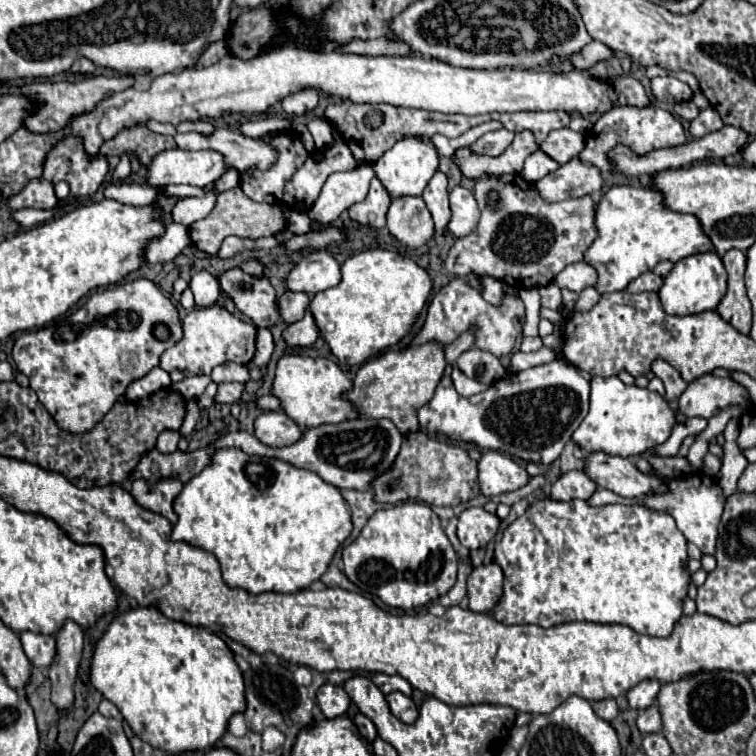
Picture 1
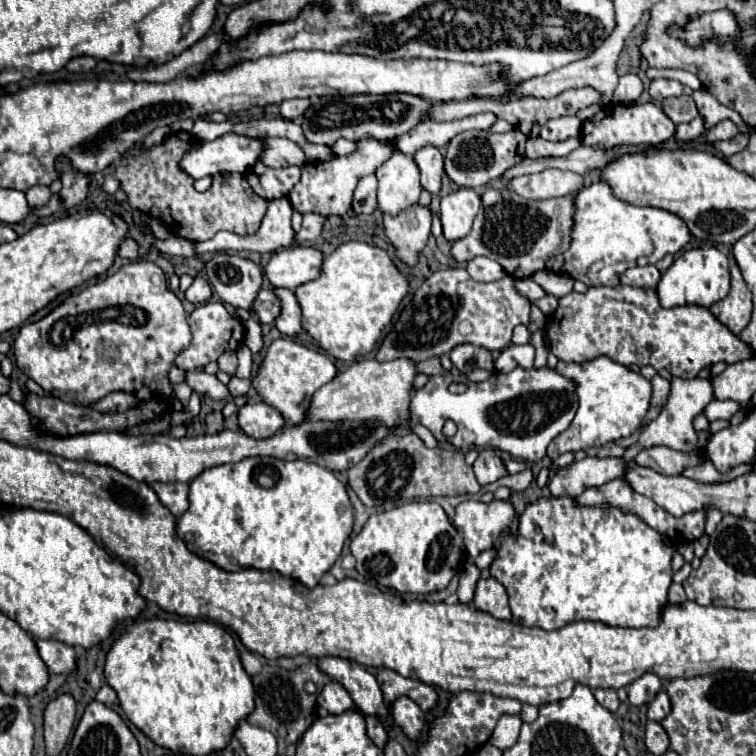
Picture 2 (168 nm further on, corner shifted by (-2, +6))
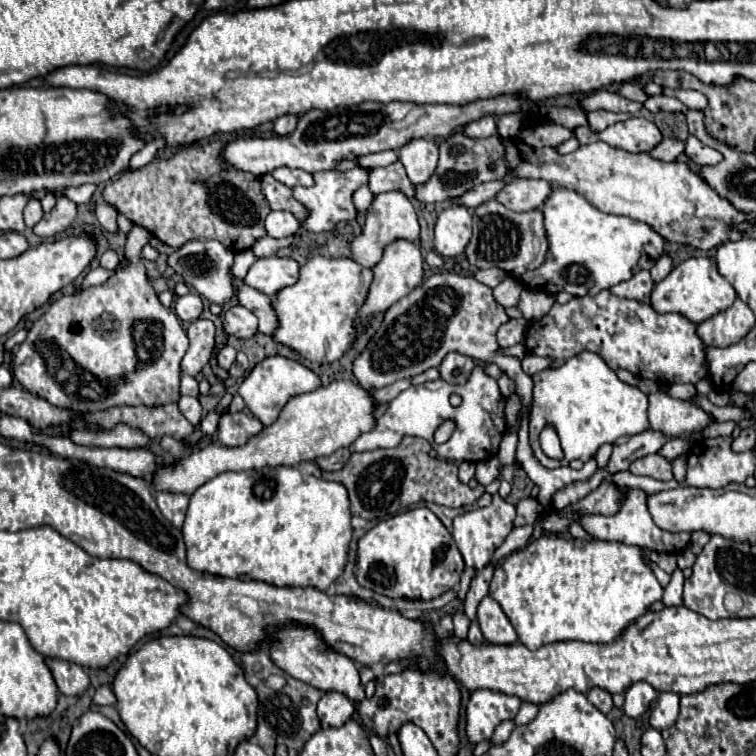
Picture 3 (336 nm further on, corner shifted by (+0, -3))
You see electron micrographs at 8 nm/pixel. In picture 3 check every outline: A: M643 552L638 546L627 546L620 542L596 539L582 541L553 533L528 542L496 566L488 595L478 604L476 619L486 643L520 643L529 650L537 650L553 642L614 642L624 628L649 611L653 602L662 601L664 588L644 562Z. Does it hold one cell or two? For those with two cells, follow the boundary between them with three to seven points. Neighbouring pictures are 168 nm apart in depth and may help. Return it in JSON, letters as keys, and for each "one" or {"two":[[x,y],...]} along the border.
{"A":{"two":[[487,595],[502,610],[516,633],[518,642]]}}

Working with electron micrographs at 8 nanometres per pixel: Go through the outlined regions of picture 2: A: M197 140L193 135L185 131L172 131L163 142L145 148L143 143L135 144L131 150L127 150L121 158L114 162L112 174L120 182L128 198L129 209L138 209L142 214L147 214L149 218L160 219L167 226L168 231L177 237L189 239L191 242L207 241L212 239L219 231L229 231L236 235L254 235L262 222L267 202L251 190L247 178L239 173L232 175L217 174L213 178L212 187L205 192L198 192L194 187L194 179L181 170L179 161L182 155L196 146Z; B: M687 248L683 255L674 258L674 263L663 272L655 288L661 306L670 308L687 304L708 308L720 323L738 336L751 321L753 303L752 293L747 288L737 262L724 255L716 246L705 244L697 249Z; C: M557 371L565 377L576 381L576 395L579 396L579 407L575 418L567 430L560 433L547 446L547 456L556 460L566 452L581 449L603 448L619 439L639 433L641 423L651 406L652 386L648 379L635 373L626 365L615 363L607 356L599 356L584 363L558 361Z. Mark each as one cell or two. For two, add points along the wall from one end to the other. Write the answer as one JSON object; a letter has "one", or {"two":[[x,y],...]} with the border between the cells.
{"A":"one","B":{"two":[[730,259],[728,291],[725,296],[708,308]]},"C":"one"}

